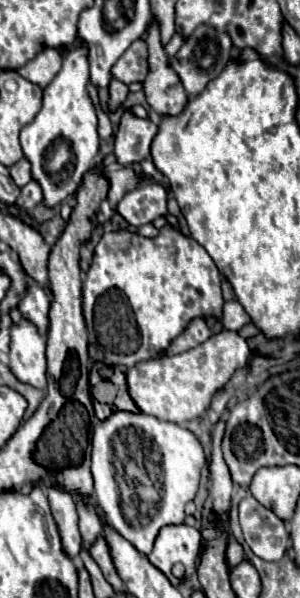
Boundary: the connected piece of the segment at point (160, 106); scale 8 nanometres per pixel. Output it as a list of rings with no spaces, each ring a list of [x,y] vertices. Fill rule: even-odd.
[[[153,18],[147,26],[149,46],[149,74],[143,82],[147,102],[157,114],[177,114],[181,106],[185,106],[185,90],[181,90],[181,82],[177,74],[173,74],[169,66],[169,56],[165,54],[159,40],[159,22]]]

